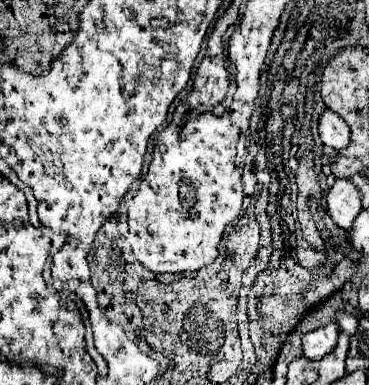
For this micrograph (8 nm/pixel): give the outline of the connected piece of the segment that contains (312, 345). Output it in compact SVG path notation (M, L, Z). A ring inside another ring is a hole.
M328 323L324 327L318 327L302 337L302 349L304 357L308 359L320 359L328 355L336 347L336 339L340 335L338 323Z

